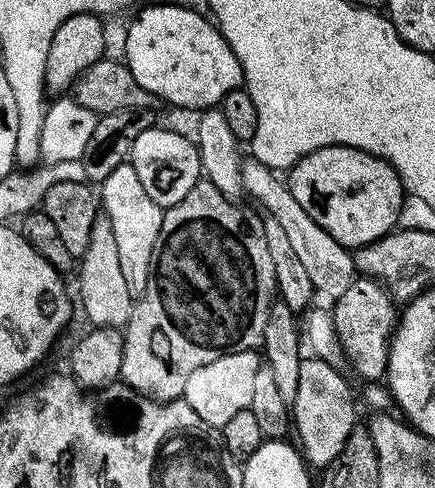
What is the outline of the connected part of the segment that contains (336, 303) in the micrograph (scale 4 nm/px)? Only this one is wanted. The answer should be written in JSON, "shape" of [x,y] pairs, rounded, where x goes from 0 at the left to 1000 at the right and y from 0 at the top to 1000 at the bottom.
{"shape":[[[816,568],[814,580],[791,596],[791,607],[766,613],[763,650],[772,689],[782,697],[786,732],[832,775],[878,779],[887,773],[897,736],[897,695],[910,674],[908,613],[862,570]]]}

